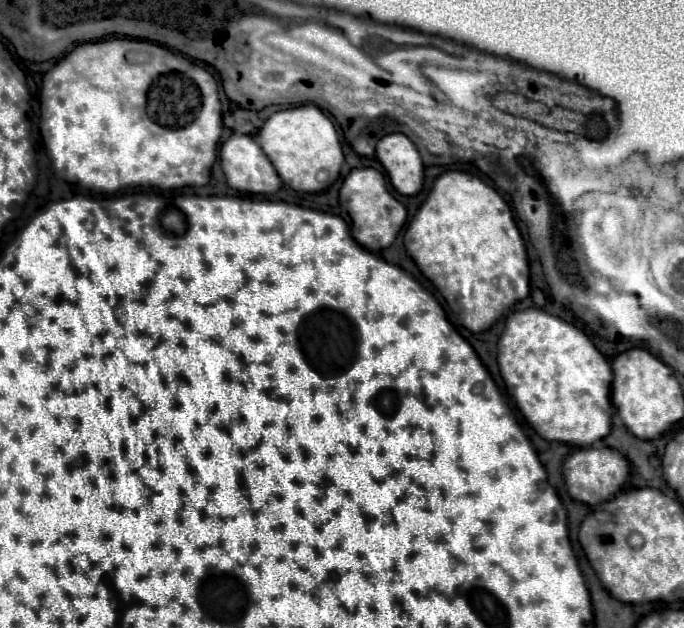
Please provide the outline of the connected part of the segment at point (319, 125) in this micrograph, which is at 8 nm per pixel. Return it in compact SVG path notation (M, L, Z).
M316 105L276 111L262 125L256 141L276 167L280 179L296 191L318 193L328 189L338 179L340 167L344 163L344 153L336 127Z

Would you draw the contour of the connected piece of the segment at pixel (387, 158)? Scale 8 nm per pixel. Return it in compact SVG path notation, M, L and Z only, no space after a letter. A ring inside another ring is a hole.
M404 133L382 137L376 147L376 157L400 195L416 195L422 189L424 165L416 145Z

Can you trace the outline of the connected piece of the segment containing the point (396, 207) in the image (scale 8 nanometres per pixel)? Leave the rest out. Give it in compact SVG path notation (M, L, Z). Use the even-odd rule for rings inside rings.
M372 167L350 171L350 175L340 187L340 201L350 201L346 203L346 211L352 219L352 237L370 251L388 247L400 227L406 223L406 207L392 197L392 193L388 191L386 177Z

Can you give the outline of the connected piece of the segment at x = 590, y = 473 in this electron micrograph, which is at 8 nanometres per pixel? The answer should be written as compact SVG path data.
M610 447L578 449L564 463L564 479L566 479L570 497L576 501L582 501L586 505L600 505L600 503L612 499L622 489L622 485L626 481L626 471L628 471L628 461L624 459L624 455L620 455L618 451L614 451Z

